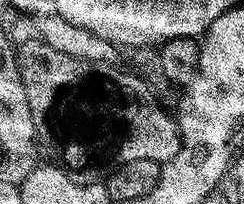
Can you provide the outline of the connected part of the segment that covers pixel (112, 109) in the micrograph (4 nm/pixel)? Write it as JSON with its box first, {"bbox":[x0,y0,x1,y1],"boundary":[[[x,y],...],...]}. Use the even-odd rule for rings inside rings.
{"bbox":[16,37,178,182],"boundary":[[[36,37],[18,47],[16,66],[24,80],[39,146],[52,154],[51,162],[74,182],[107,180],[111,171],[130,161],[145,159],[163,165],[178,153],[177,120],[160,108],[151,89],[134,72],[123,71],[120,65],[88,63],[85,59],[58,53],[58,49]],[[75,91],[80,95],[88,91],[88,99],[72,99],[68,107],[64,107],[64,95]]]}

